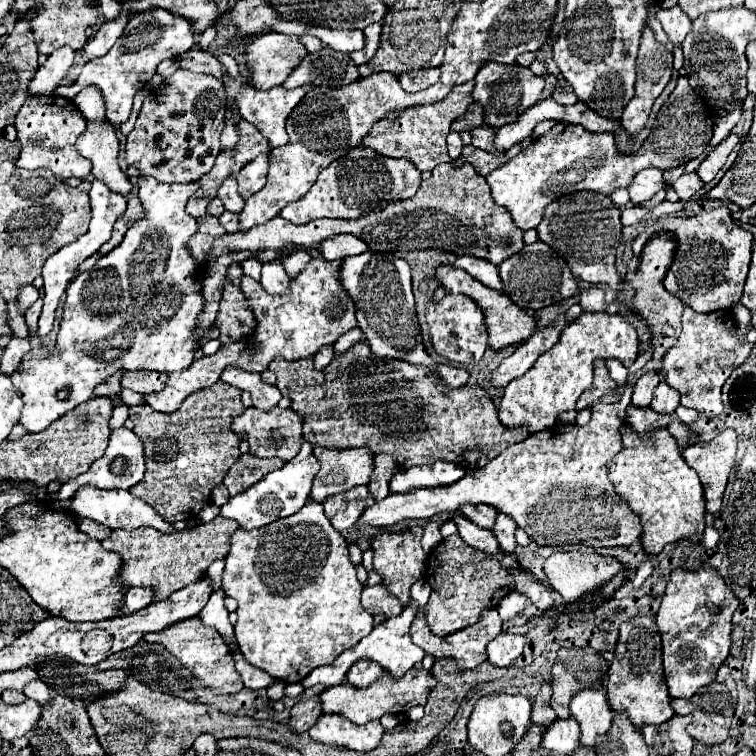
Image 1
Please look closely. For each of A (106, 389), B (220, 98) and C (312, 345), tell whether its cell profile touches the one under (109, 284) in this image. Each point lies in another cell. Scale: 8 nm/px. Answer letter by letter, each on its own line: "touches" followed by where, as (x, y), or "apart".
A: touches (106, 380)
B: touches (167, 182)
C: touches (186, 367)

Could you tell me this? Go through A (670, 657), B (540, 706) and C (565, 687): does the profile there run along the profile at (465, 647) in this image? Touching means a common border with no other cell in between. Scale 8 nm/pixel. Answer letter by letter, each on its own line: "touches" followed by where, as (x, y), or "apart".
A: apart
B: apart
C: apart

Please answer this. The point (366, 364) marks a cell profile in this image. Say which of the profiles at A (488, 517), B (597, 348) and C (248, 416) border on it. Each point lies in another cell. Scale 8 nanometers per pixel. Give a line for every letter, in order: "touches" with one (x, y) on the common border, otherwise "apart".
A: apart
B: touches (508, 425)
C: touches (301, 417)

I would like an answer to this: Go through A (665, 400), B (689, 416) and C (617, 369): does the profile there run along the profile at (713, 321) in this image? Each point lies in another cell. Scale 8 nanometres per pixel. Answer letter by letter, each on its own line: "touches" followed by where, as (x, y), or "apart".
A: touches (674, 389)
B: touches (692, 408)
C: apart

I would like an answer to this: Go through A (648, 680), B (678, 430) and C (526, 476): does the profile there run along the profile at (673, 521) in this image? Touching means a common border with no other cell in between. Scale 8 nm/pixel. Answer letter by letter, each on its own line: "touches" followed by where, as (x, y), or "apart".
A: apart
B: touches (673, 438)
C: touches (614, 487)

